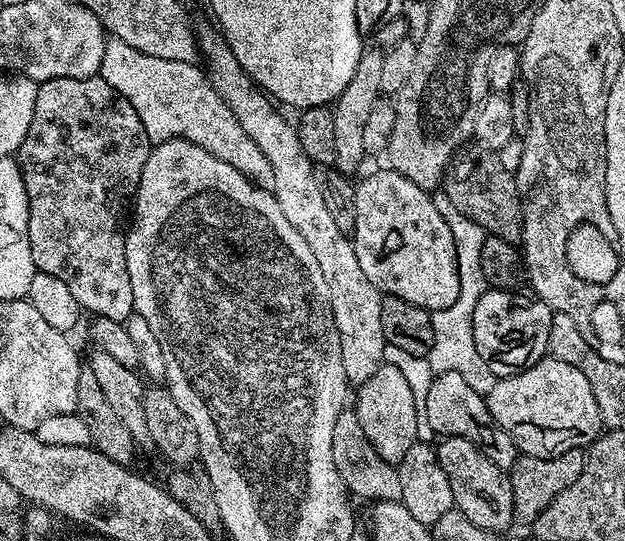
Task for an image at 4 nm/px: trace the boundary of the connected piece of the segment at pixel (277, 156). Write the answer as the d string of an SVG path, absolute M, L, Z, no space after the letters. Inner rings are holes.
M217 28L198 33L198 48L212 87L220 99L228 103L232 115L236 115L240 127L248 131L252 143L256 143L256 147L264 151L268 163L272 163L272 175L276 175L272 192L280 203L280 211L284 211L284 219L288 219L288 223L292 223L292 227L304 235L304 243L308 243L312 255L316 255L316 263L320 263L320 275L324 275L324 283L328 283L332 315L342 337L340 355L346 380L354 387L362 385L372 379L378 366L383 364L382 356L387 345L384 327L380 327L383 294L372 283L368 283L368 275L364 275L364 271L360 271L360 263L356 263L353 240L342 233L340 227L336 227L336 219L332 219L332 214L328 212L324 191L318 183L316 166L308 159L308 155L304 155L297 128L282 118L283 110L259 89L244 67L240 67L236 55L232 55L232 47L228 47L226 38Z

